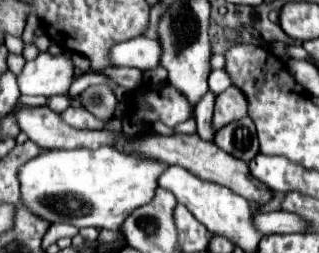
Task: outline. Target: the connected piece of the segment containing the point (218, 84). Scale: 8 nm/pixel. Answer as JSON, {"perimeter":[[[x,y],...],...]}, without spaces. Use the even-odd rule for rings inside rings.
{"perimeter":[[[213,70],[211,76],[209,76],[209,88],[215,90],[215,94],[225,92],[231,84],[233,84],[231,82],[231,76],[225,70]]]}

